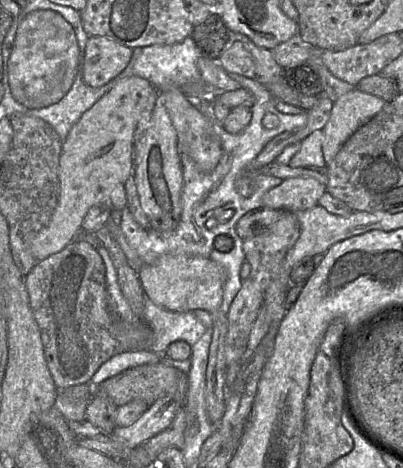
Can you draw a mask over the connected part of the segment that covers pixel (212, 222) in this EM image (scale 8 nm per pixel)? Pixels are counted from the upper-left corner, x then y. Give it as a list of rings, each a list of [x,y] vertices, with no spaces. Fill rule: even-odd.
[[[243,75],[237,77],[241,88],[249,90],[255,97],[251,107],[252,118],[249,125],[239,134],[231,134],[226,131],[221,123],[215,122],[215,130],[220,136],[223,154],[214,170],[202,171],[192,158],[181,155],[184,185],[182,193],[182,214],[177,227],[170,231],[158,231],[151,227],[141,227],[132,216],[129,207],[122,210],[120,227],[126,236],[129,245],[135,249],[145,264],[152,264],[158,258],[166,254],[184,254],[191,256],[210,257],[213,261],[223,266],[227,273],[220,310],[227,314],[228,310],[239,291],[242,288],[240,270],[245,261],[243,248],[244,240],[236,232],[238,221],[249,211],[263,207],[263,196],[270,189],[278,186],[283,179],[261,174],[258,176],[257,190],[250,197],[241,196],[236,190],[236,180],[247,170],[247,166],[257,158],[264,147],[277,135],[284,131],[303,127],[307,122],[307,113],[290,115],[280,112],[275,106],[275,98],[265,84],[257,78],[248,78]],[[271,113],[278,117],[279,125],[273,129],[267,129],[262,121],[265,114]],[[231,204],[233,209],[221,211],[225,205]],[[219,235],[228,235],[233,240],[233,247],[227,253],[221,253],[214,249],[214,240]]]

